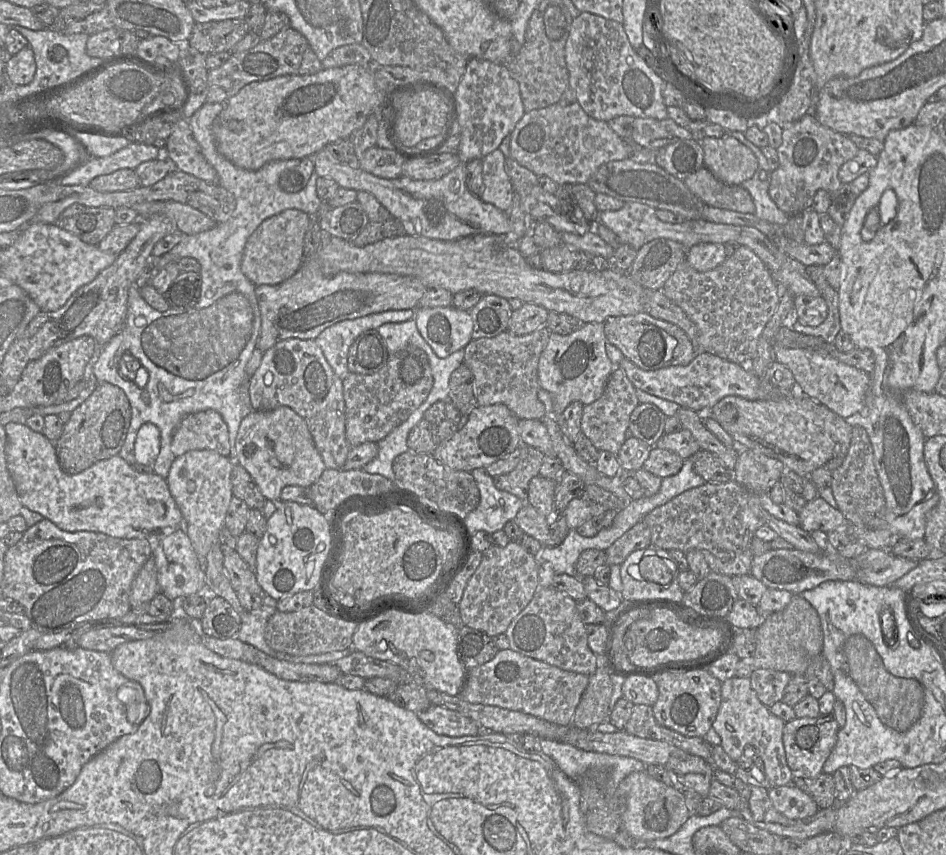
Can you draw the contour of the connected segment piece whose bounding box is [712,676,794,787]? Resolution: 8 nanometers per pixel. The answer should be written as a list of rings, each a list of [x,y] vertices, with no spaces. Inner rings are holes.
[[[734,676],[722,682],[721,704],[712,728],[721,737],[721,746],[733,761],[740,764],[743,755],[745,761],[755,763],[753,757],[760,756],[772,787],[791,784],[794,776],[788,766],[783,745],[785,723],[759,700],[749,678]]]

